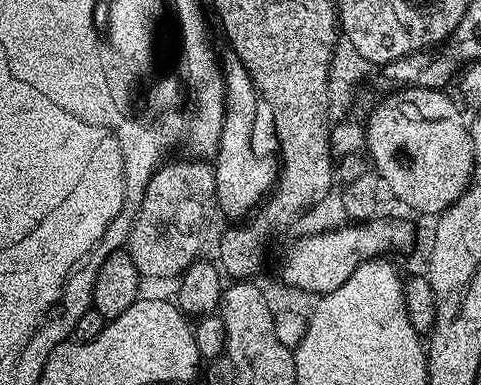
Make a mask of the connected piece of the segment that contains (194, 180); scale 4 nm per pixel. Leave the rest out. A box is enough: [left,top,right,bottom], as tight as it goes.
[126,158,215,278]

